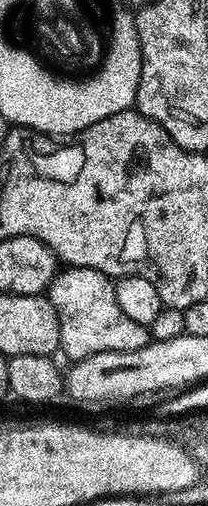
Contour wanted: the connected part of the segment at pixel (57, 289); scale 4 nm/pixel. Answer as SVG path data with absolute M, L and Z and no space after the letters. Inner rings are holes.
M63 267L49 286L48 298L60 322L60 352L67 356L67 361L83 360L101 352L131 352L151 343L149 327L132 322L120 310L114 280L100 270Z

